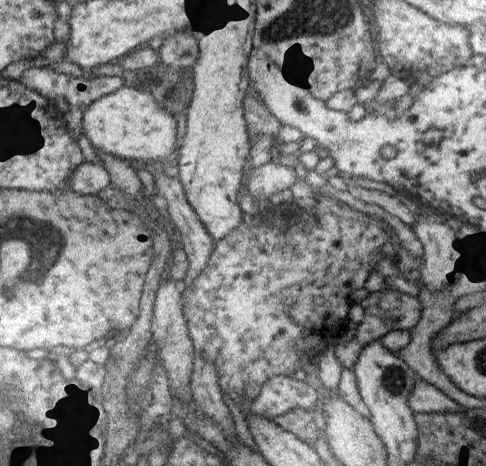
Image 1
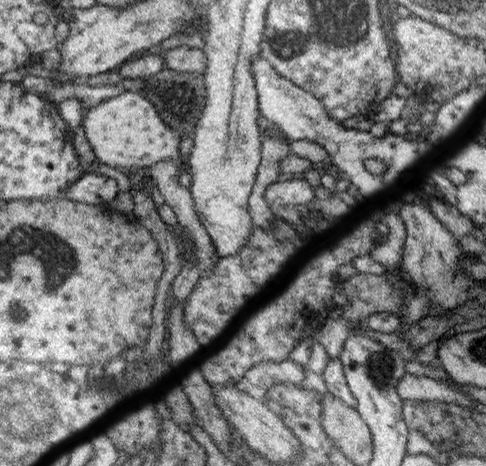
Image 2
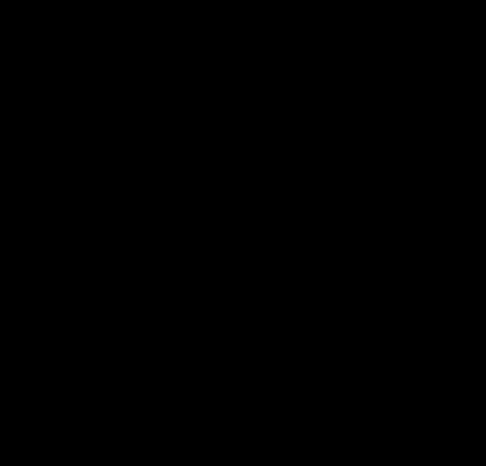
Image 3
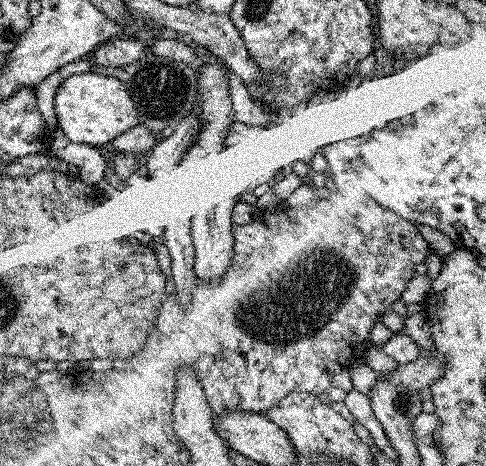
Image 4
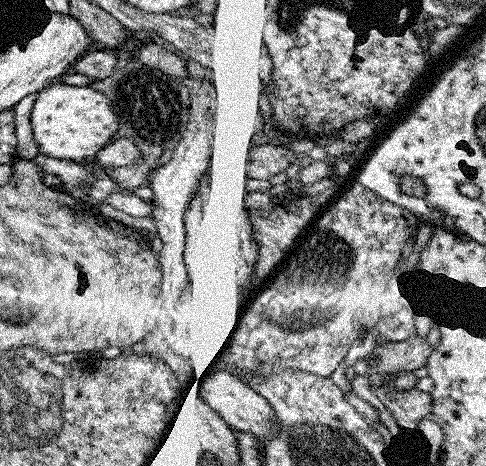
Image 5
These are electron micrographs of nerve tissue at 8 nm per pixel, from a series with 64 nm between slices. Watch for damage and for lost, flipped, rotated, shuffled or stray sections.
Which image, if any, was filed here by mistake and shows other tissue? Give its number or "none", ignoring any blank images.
none

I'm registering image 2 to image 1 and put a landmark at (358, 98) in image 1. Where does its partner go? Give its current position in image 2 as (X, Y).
(376, 119)

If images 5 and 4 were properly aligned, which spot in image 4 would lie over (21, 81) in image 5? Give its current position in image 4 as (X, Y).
(36, 66)

